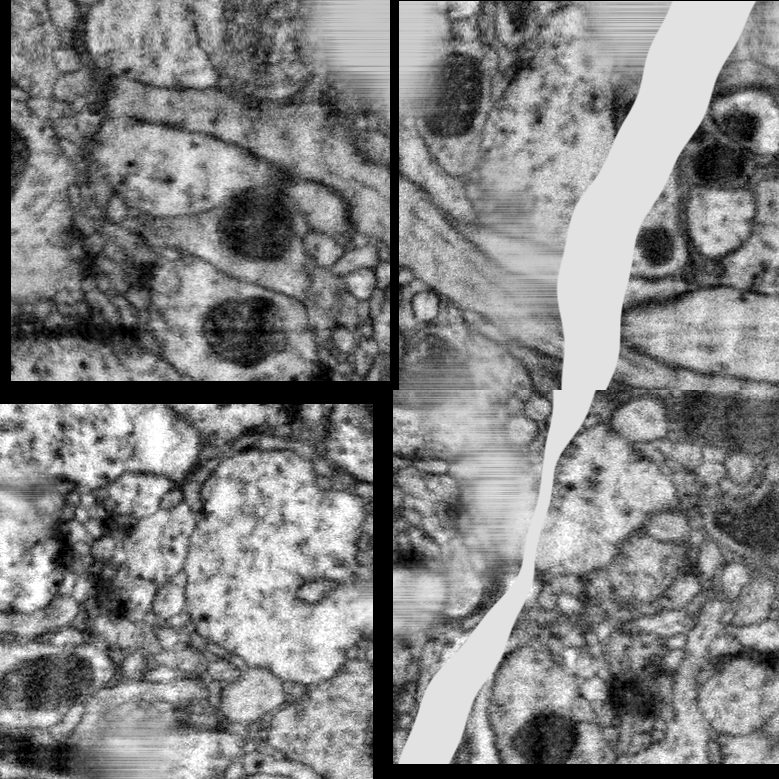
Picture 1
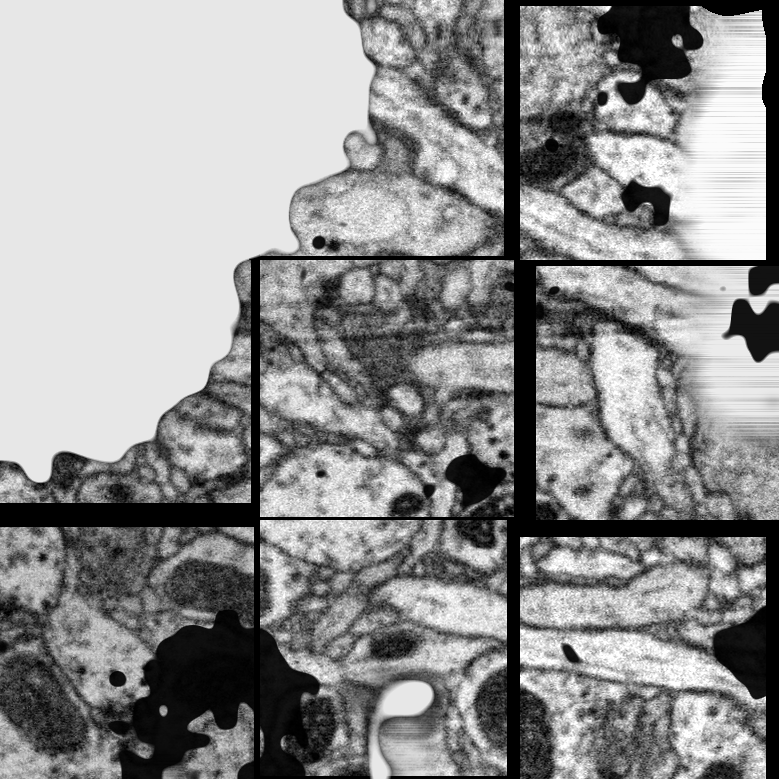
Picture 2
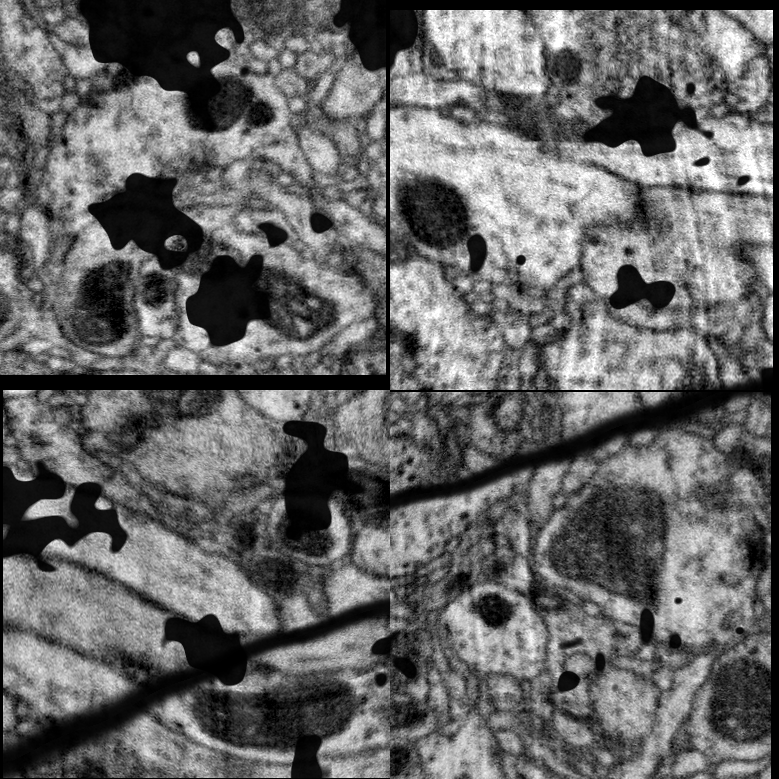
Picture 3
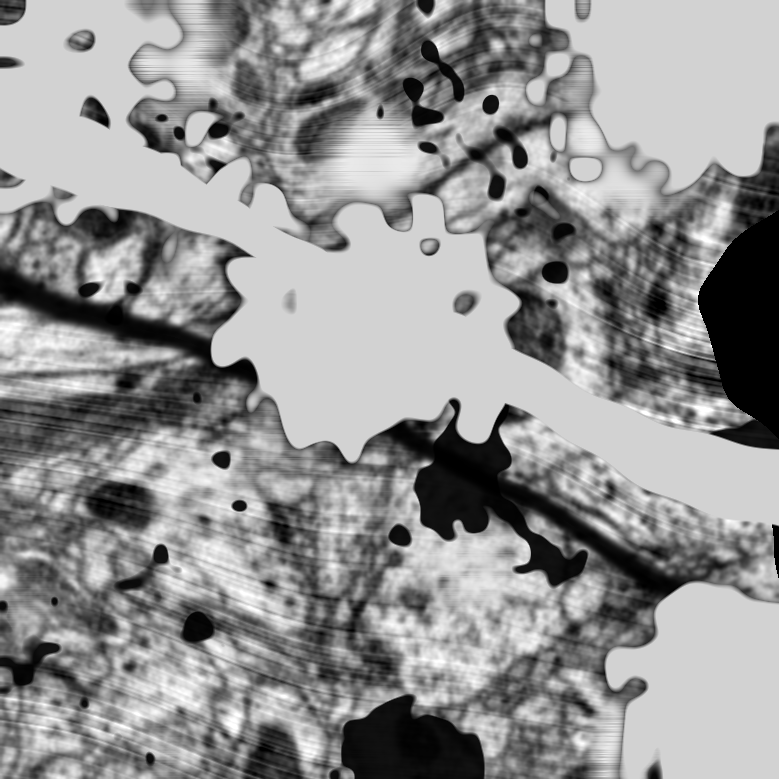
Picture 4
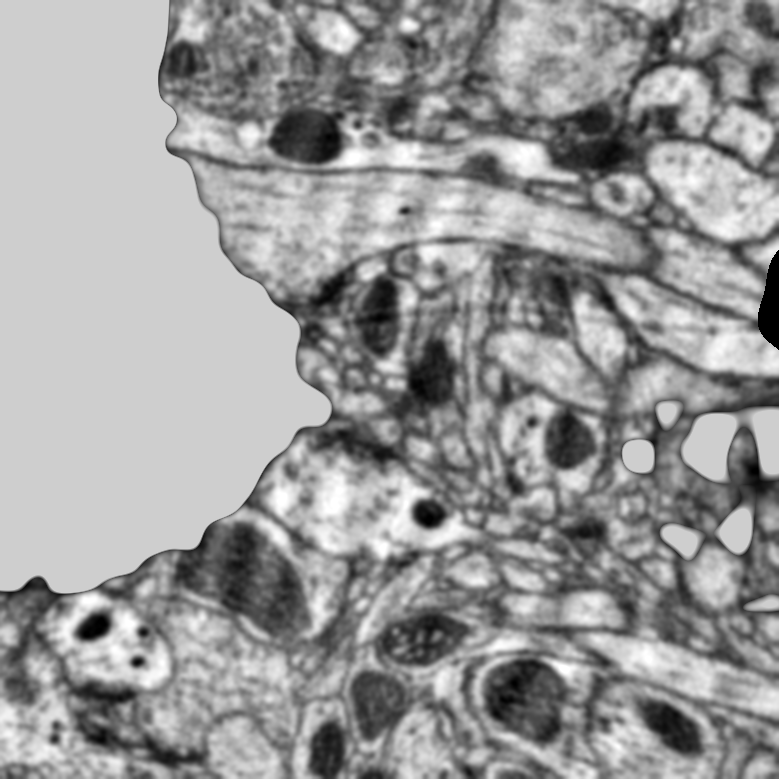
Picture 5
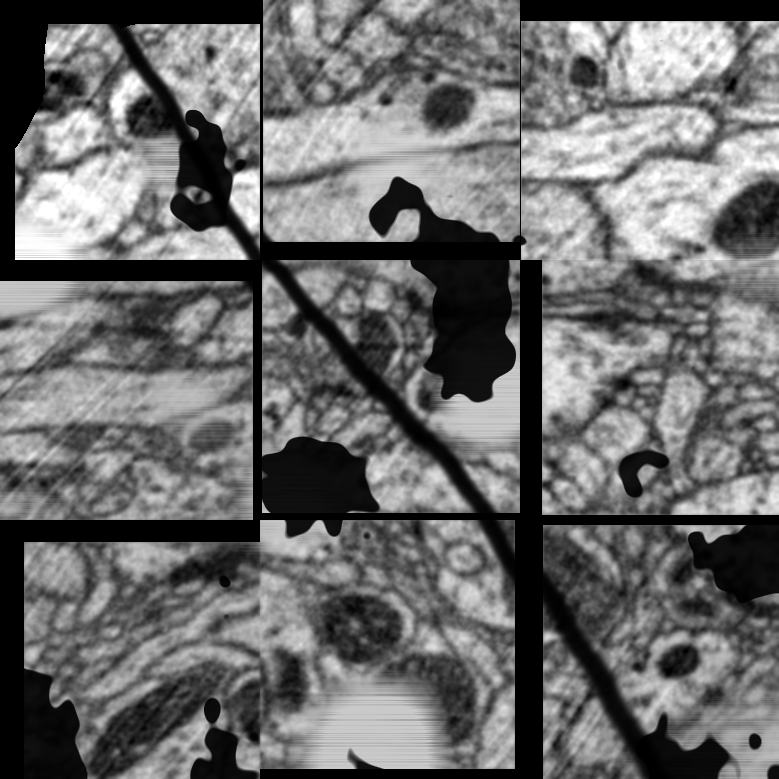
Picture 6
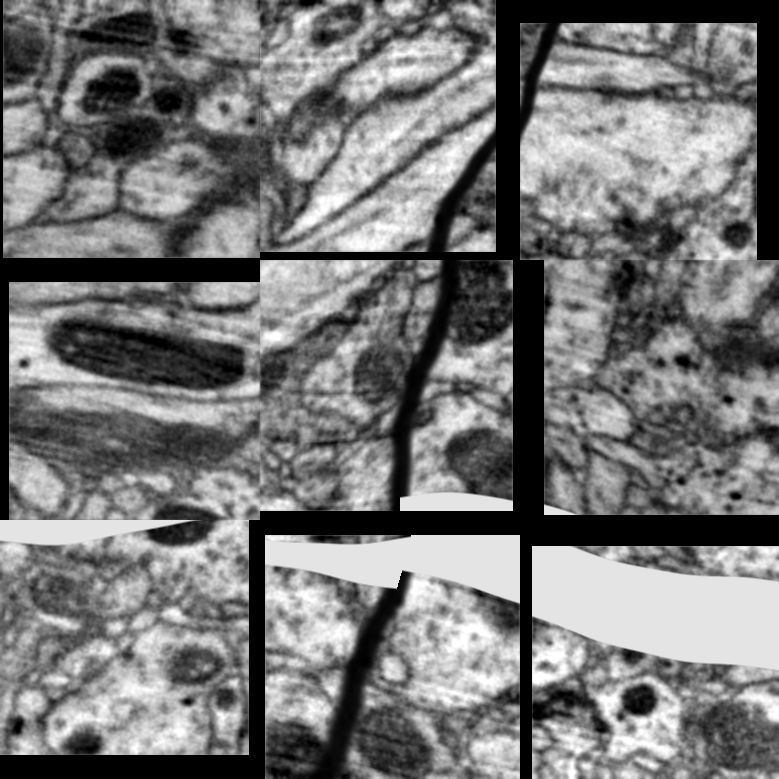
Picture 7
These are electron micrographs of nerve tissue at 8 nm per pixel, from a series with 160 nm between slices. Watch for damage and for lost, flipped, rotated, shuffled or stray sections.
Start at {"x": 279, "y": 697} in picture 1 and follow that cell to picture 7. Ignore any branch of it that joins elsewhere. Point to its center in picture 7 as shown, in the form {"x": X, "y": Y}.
{"x": 502, "y": 759}

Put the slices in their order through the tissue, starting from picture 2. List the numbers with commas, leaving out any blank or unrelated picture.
2, 5, 6, 3, 7, 4, 1

